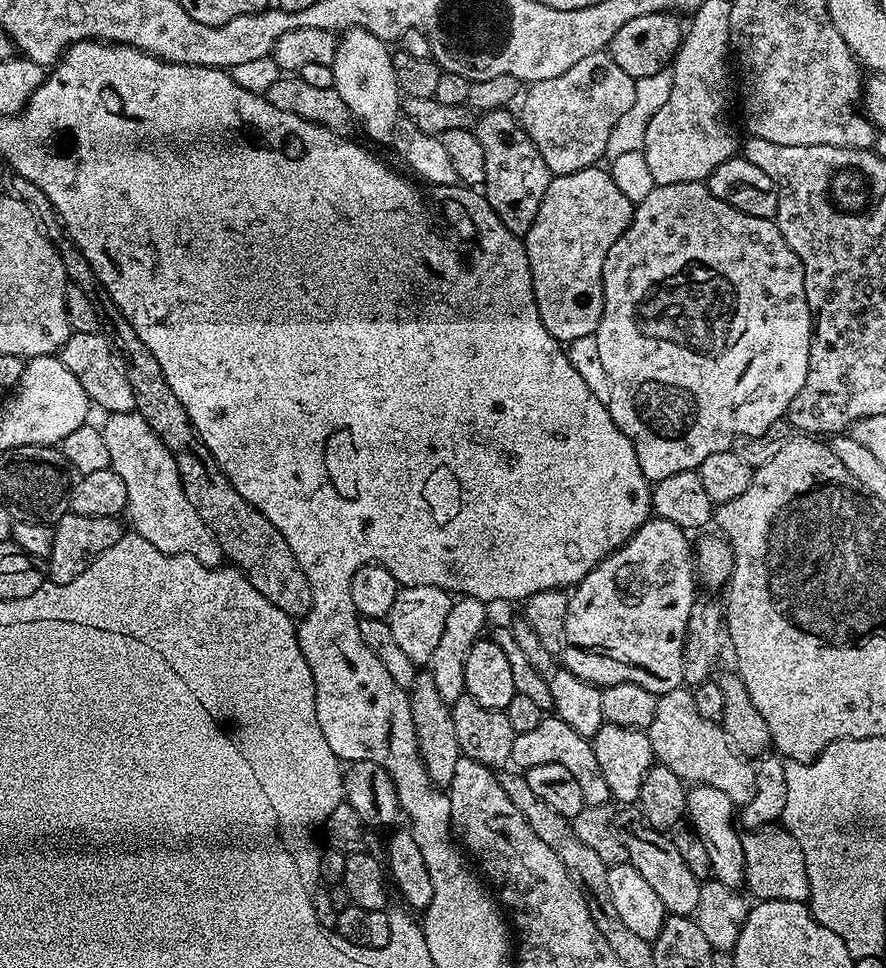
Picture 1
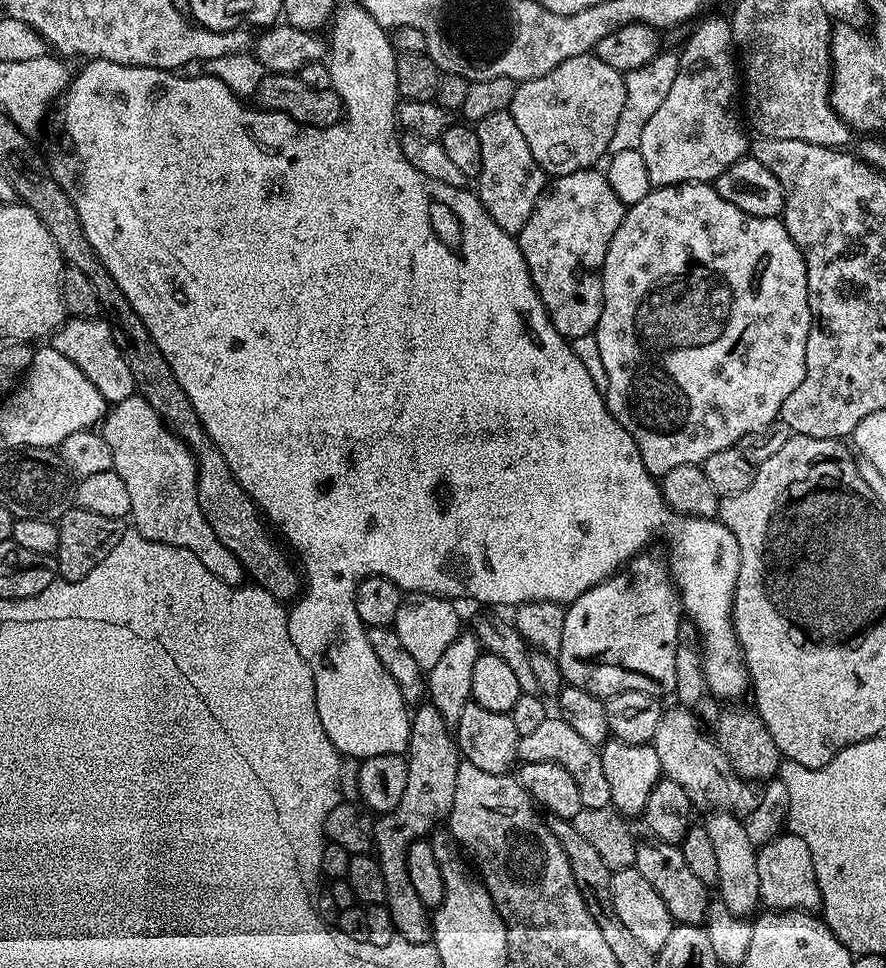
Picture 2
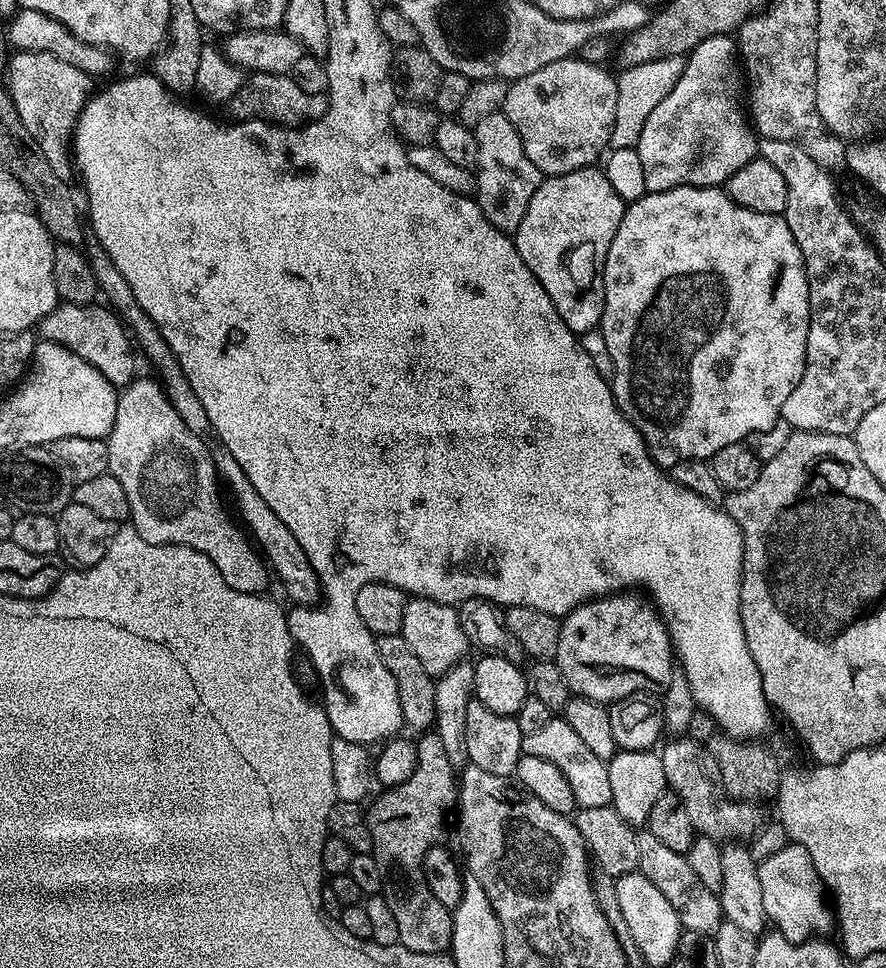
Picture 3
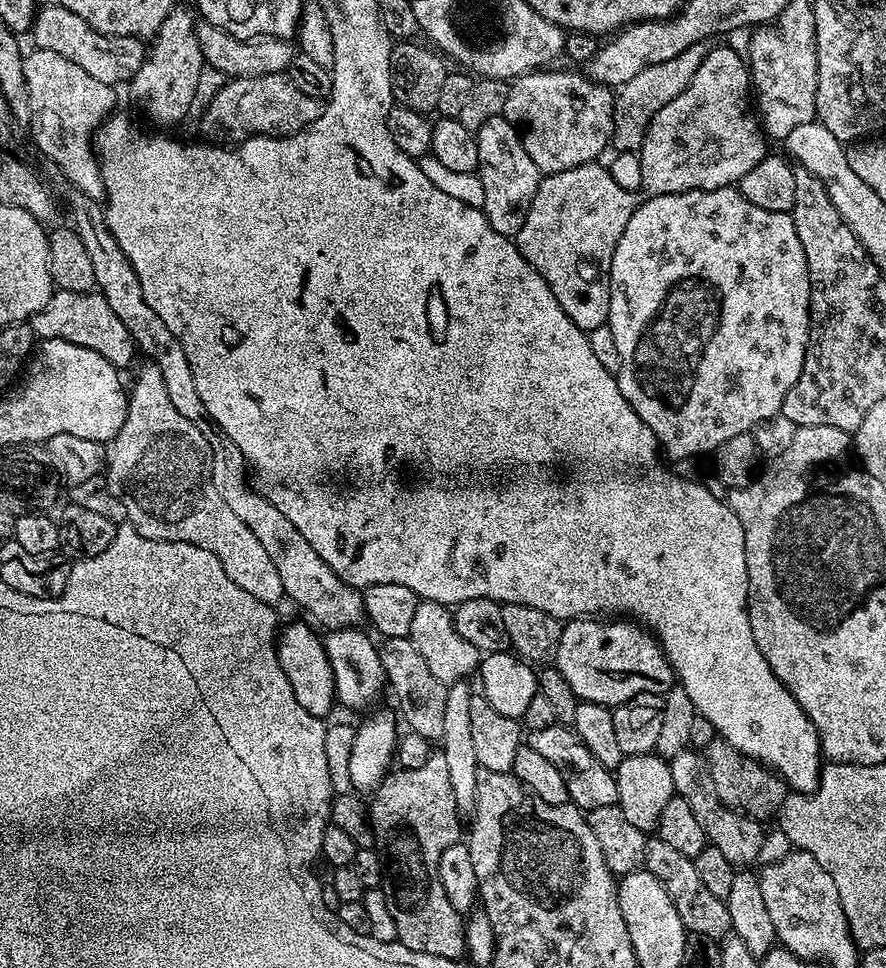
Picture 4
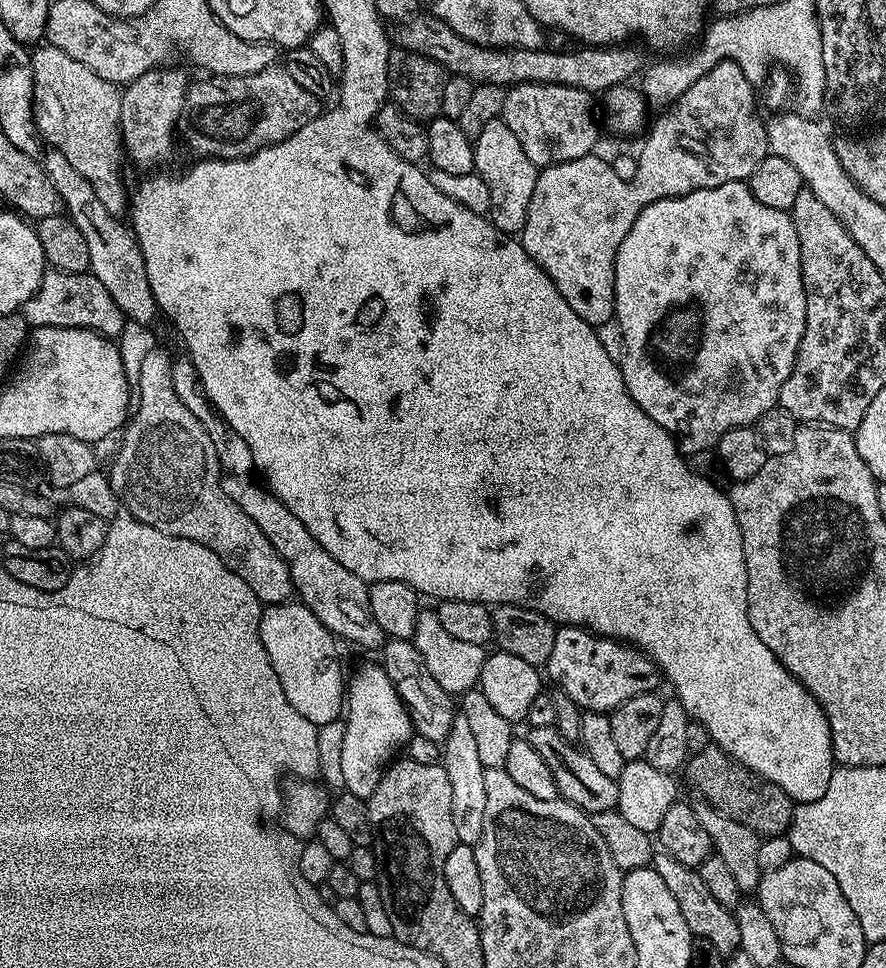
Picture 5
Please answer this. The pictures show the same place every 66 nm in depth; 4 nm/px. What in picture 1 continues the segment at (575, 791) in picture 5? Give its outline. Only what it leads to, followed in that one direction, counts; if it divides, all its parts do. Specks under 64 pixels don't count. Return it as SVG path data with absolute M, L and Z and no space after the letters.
M554 714L545 715L535 730L530 730L527 734L516 734L514 738L511 763L517 769L527 770L530 766L542 766L542 762L558 762L558 766L566 766L566 770L574 774L578 786L582 786L585 805L602 806L612 800L610 786L606 786L606 778L598 767L598 758L594 758L592 741L582 738L582 734L577 734L571 726L566 726L566 722L562 722Z

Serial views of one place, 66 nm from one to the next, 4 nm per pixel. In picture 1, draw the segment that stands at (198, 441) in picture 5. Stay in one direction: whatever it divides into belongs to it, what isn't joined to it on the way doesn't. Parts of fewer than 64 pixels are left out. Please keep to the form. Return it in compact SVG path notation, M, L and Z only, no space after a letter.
M114 412L103 417L102 431L106 438L106 451L110 454L110 468L126 485L126 517L131 531L137 532L150 546L162 554L186 554L198 558L202 566L219 568L225 563L224 552L214 534L198 518L198 510L190 506L186 490L180 481L178 466L170 450L150 430L146 418L135 412Z

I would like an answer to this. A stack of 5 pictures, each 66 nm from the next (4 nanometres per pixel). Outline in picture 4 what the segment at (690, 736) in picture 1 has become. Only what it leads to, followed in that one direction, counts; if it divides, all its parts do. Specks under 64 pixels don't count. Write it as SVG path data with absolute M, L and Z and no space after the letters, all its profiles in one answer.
M685 750L671 757L670 774L674 778L674 790L676 795L682 797L690 810L694 810L694 818L698 818L702 830L708 835L708 844L713 848L722 850L726 854L726 862L730 862L737 870L747 869L758 861L758 849L762 847L762 838L766 828L763 823L749 816L743 816L733 808L728 808L703 779L699 780L692 772L703 773L706 768L706 760L699 751Z

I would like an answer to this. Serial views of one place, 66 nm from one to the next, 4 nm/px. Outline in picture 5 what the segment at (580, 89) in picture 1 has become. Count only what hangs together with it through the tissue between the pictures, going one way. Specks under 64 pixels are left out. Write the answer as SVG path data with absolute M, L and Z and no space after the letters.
M514 84L505 91L499 119L504 120L518 137L522 150L526 150L526 158L530 158L537 169L548 168L551 164L570 162L597 151L596 139L600 136L601 125L597 109L596 112L592 109L592 100L593 93L583 92L574 86Z

